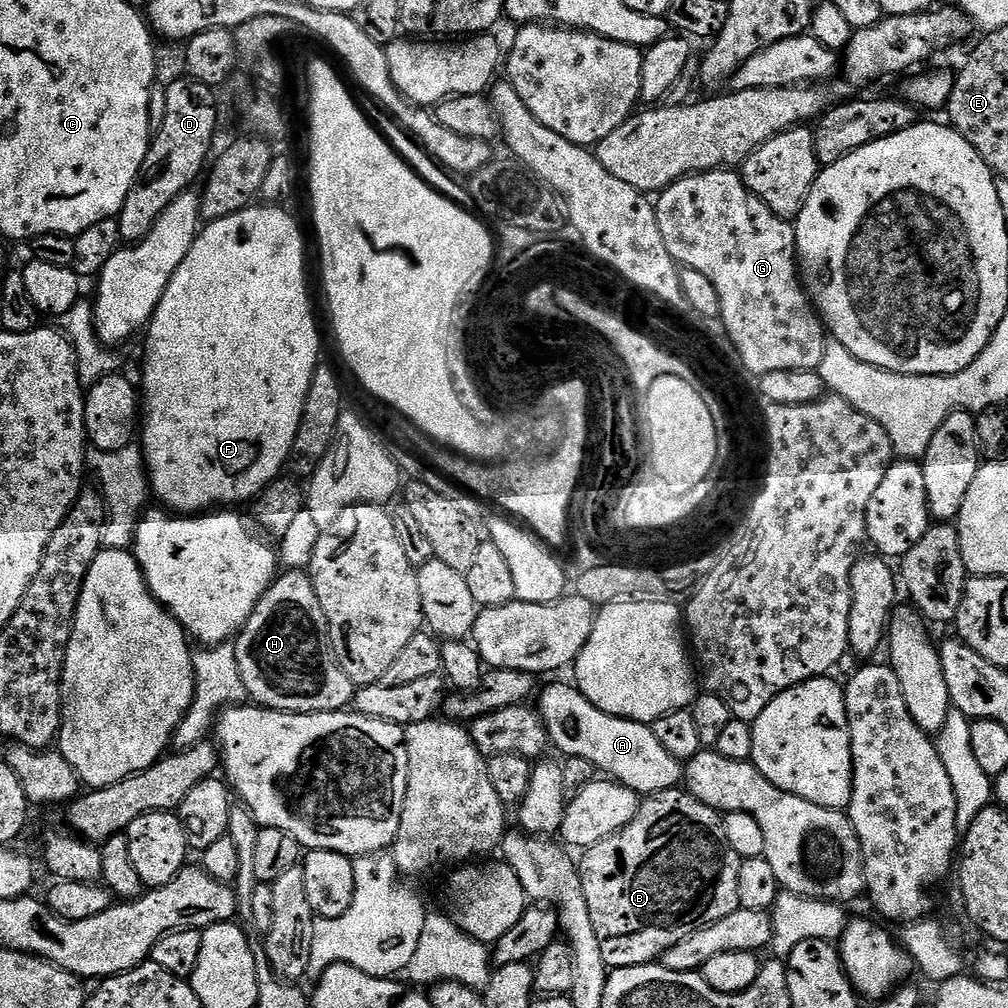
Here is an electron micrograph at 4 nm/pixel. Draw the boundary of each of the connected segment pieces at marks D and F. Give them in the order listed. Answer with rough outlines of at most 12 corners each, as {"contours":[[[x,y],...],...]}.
{"contours":[[[191,78],[166,87],[140,181],[118,217],[144,240],[205,171],[216,100]],[[283,207],[205,223],[144,344],[176,514],[285,471],[321,363]]]}

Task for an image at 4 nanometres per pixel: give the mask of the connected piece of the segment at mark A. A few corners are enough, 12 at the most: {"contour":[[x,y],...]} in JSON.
{"contour":[[571,683],[538,696],[553,749],[638,794],[681,783],[649,725]]}

